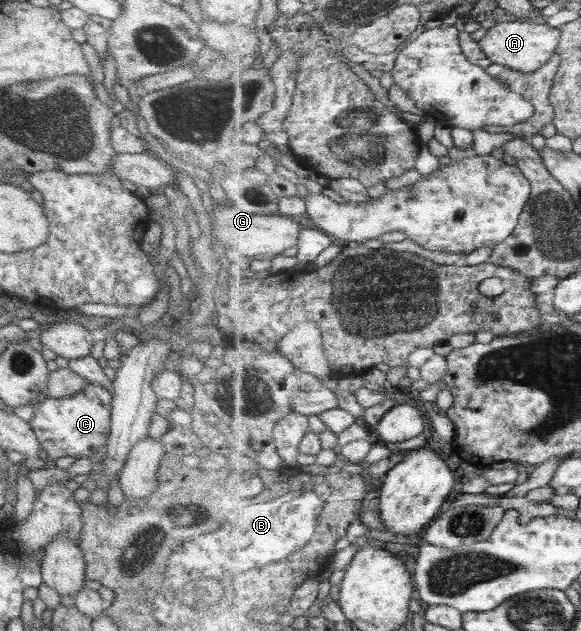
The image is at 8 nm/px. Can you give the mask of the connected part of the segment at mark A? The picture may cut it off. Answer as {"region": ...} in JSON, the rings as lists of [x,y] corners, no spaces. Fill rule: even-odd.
{"region":[[[498,21],[488,29],[479,41],[482,51],[493,62],[523,73],[534,73],[541,70],[557,54],[562,41],[561,29],[553,29],[545,23],[517,23]]]}

